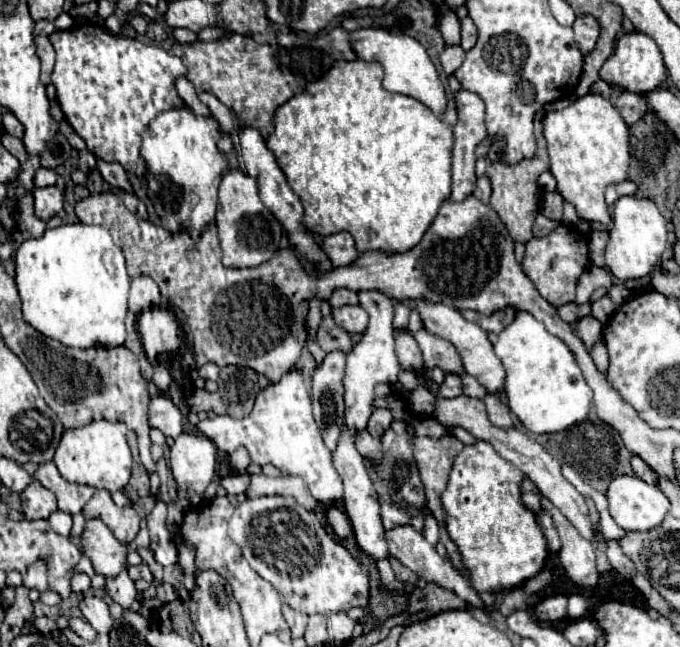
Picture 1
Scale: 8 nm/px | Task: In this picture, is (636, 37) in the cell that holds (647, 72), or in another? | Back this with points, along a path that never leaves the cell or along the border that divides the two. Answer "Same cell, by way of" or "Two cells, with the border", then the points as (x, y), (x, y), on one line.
Same cell, by way of (634, 61)

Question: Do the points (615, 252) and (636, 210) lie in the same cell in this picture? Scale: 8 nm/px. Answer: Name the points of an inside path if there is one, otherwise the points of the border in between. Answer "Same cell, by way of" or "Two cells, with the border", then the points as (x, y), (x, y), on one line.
Same cell, by way of (639, 236)

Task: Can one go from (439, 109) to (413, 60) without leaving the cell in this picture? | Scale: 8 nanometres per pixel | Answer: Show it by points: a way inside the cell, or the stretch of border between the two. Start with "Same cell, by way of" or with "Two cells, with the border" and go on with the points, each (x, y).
Same cell, by way of (415, 81)

